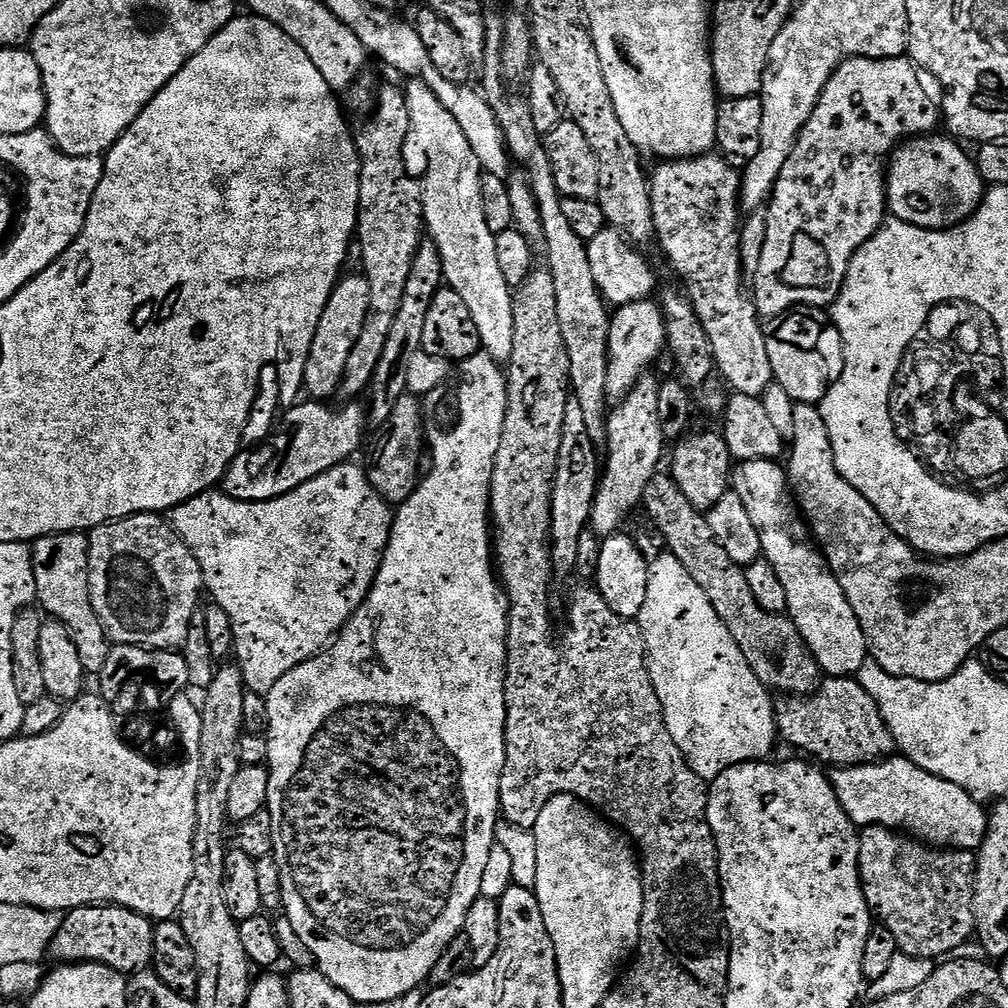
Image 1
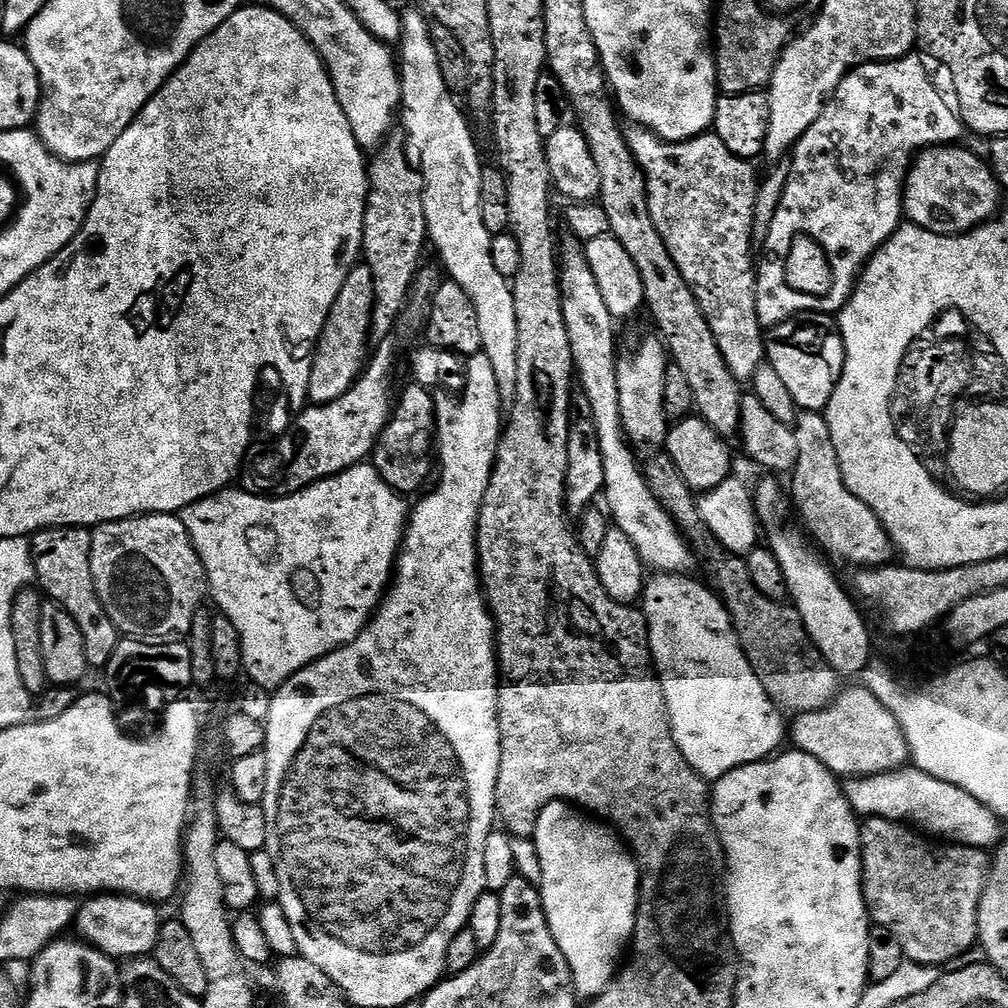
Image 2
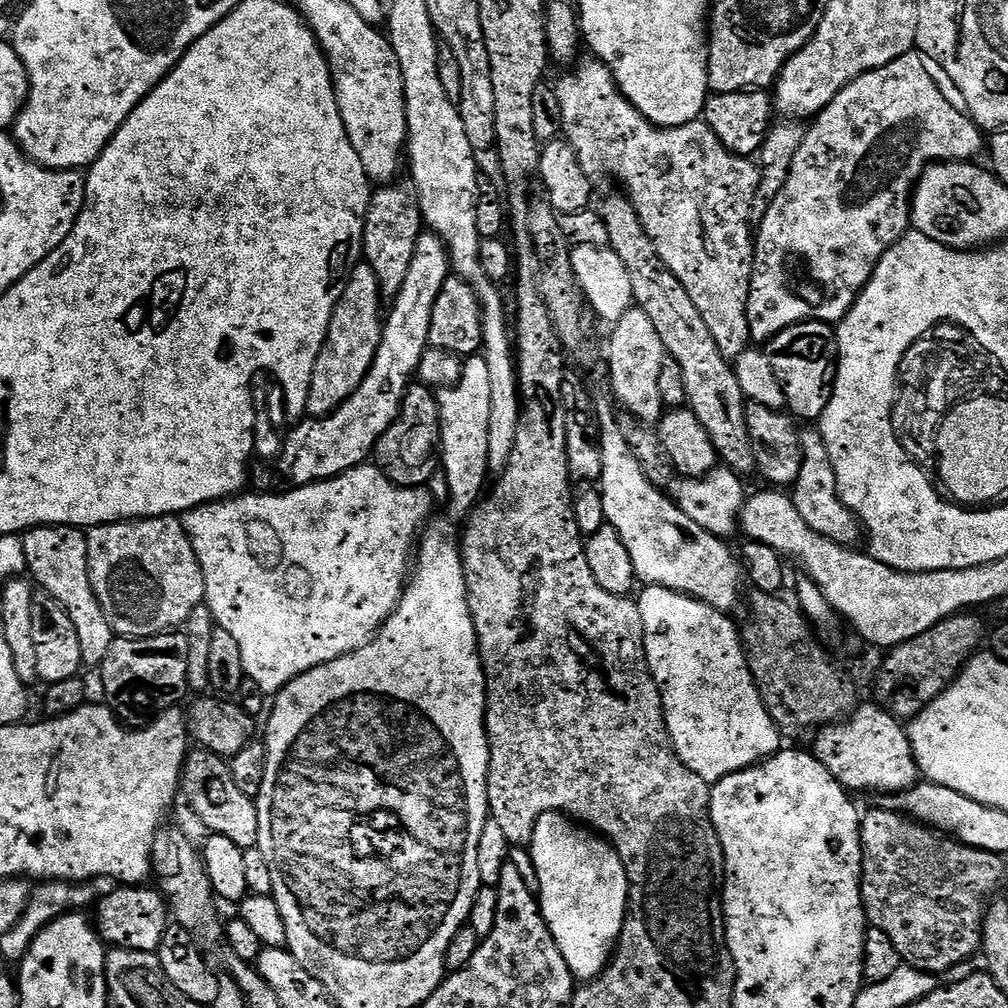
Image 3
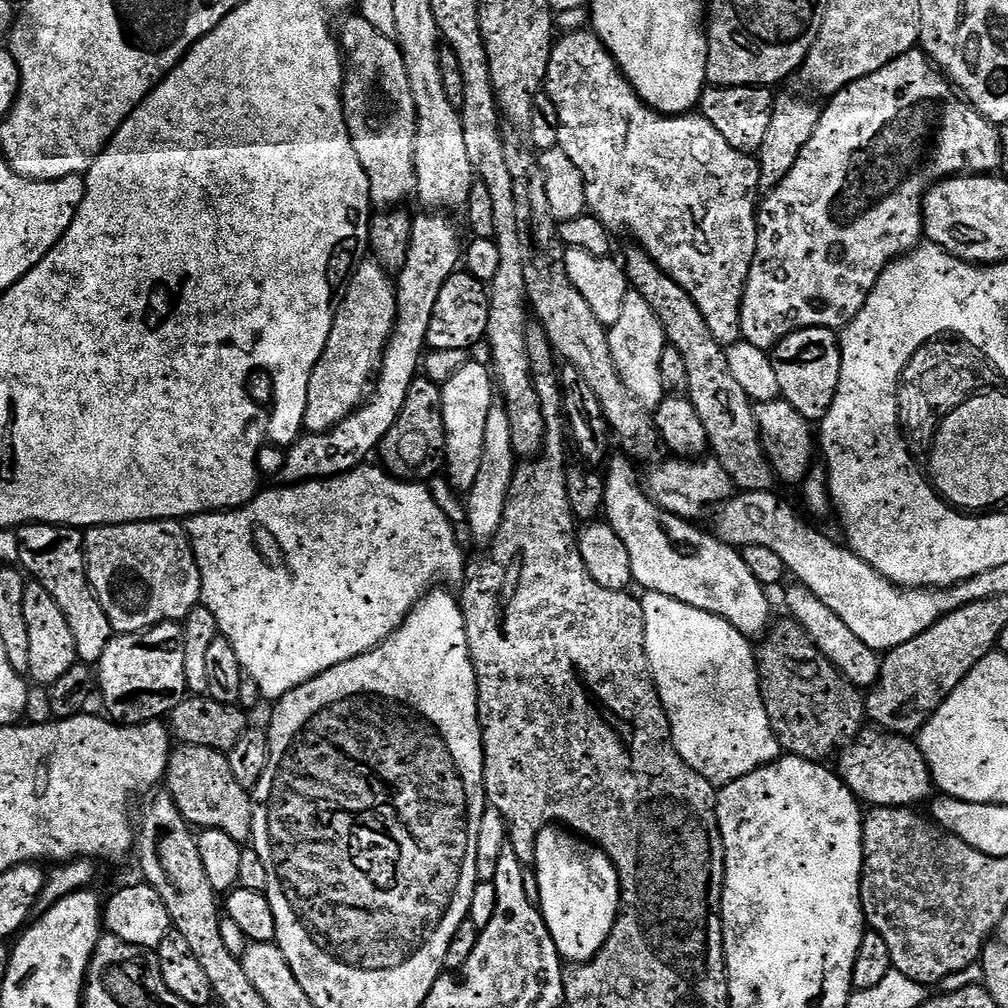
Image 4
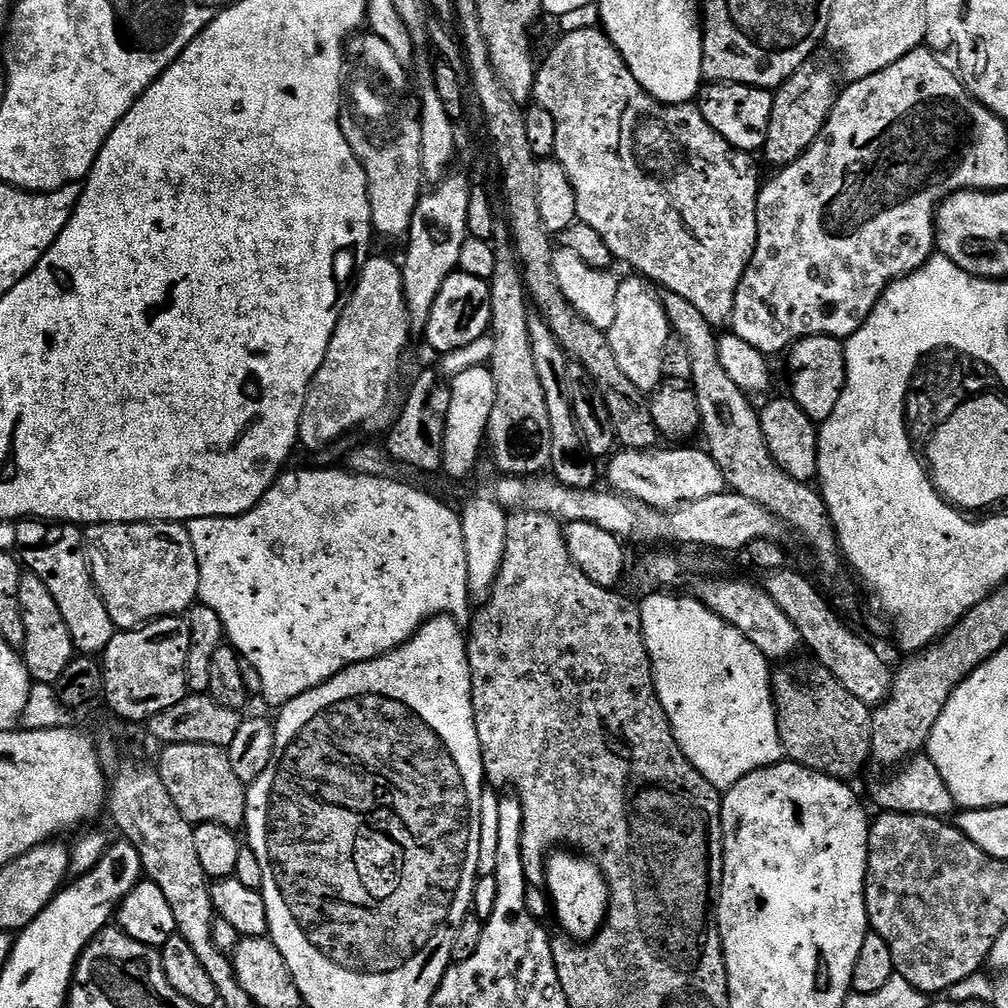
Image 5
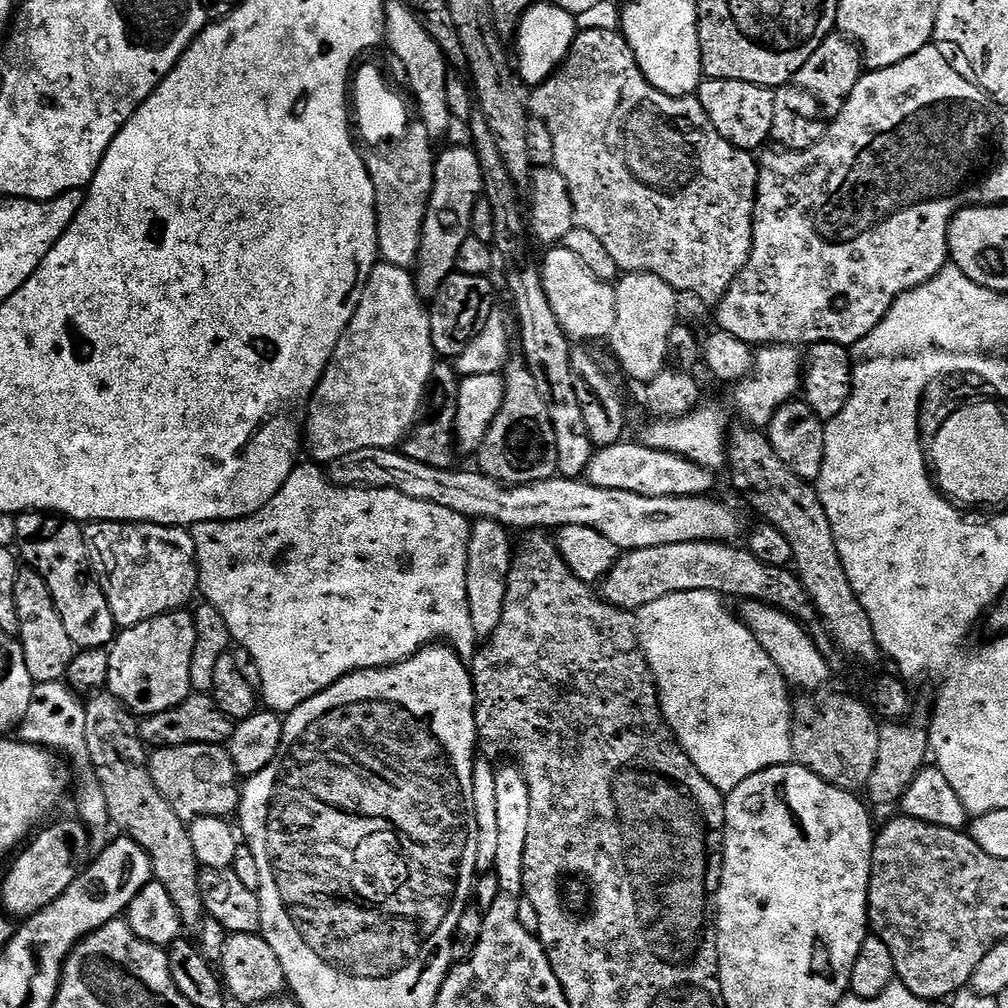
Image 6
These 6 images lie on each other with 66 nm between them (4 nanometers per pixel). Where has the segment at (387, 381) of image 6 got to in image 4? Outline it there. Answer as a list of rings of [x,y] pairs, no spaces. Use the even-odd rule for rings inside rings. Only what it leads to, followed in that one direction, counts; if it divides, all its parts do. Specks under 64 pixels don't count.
[[[365,259],[356,267],[344,297],[336,306],[330,338],[310,374],[305,433],[329,432],[369,399],[395,325],[396,286],[393,277],[375,259]]]

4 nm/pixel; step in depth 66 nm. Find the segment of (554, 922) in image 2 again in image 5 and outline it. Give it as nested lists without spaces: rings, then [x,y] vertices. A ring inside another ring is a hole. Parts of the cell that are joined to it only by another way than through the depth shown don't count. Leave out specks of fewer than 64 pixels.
[[[556,850],[546,860],[546,892],[552,895],[552,908],[563,935],[577,941],[593,940],[608,916],[608,883],[604,872],[583,854]]]

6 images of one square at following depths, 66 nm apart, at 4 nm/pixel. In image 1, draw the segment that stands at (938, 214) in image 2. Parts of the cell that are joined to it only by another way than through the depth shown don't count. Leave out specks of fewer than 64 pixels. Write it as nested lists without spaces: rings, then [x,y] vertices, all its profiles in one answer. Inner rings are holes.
[[[929,134],[903,141],[892,153],[886,168],[886,202],[891,215],[930,230],[953,228],[970,219],[984,201],[986,191],[975,159],[967,156],[955,139],[940,135]]]

